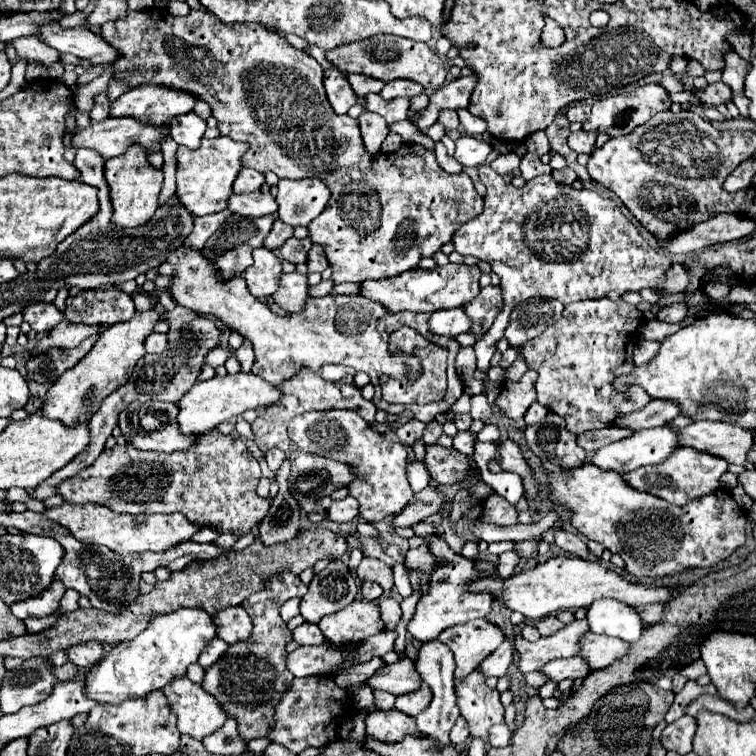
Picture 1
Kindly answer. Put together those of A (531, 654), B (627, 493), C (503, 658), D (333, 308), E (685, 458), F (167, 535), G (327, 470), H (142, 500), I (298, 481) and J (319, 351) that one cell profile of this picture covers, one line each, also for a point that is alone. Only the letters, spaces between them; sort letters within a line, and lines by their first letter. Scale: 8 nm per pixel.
A
B
C
D J
E
F
G I
H

